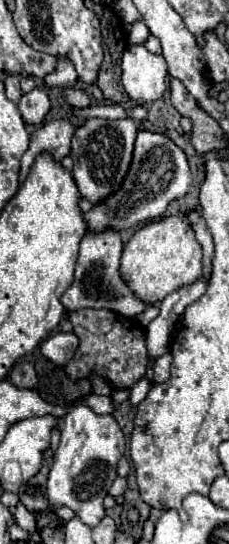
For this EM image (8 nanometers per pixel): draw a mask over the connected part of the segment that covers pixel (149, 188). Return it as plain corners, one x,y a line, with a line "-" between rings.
139,131
131,169
123,181
123,191
111,195
107,201
95,205
93,211
85,213
87,227
89,231
103,231
107,227
121,231
125,227
137,225
139,221
161,217
169,201
183,197
189,191
189,185
191,185
191,169
187,165
185,153
161,133

